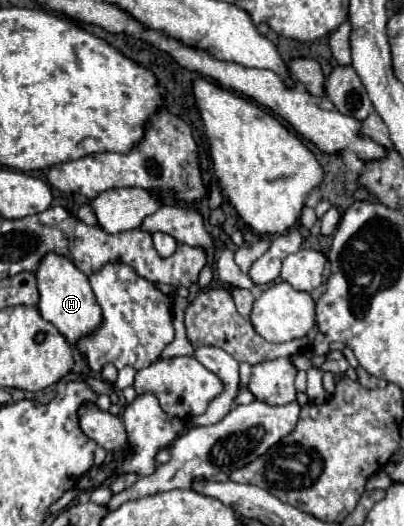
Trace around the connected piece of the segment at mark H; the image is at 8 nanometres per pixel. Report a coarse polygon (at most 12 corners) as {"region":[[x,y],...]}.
{"region":[[46,253],[40,315],[74,345],[102,323],[88,277]]}

